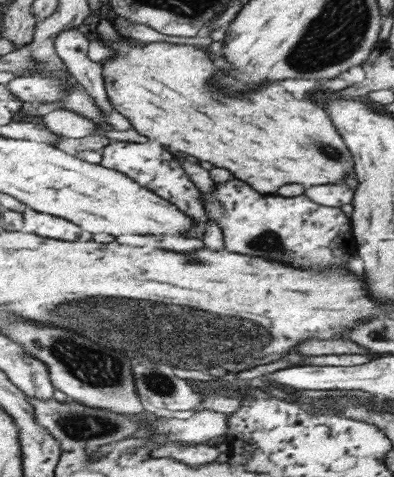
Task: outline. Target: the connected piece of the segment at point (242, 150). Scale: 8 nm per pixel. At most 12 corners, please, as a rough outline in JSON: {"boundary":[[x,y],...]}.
{"boundary":[[103,40],[109,100],[261,193],[343,183],[327,112],[282,84],[215,93],[193,45]]}

